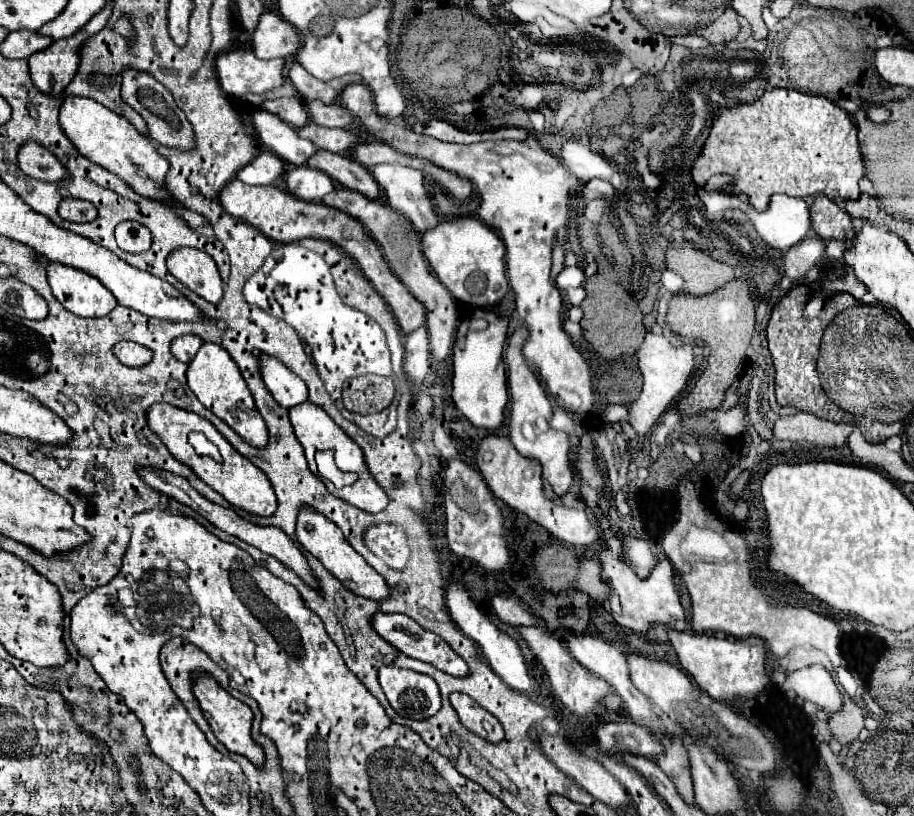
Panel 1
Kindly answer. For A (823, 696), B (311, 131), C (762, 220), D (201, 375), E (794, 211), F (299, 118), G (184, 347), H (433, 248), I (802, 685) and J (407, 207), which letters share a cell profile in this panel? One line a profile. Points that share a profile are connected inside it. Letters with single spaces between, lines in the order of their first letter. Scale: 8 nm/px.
A I
B
C E
D
F
G
H
J

